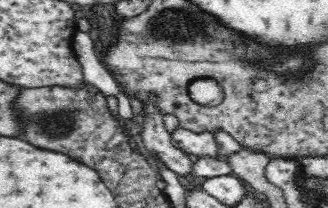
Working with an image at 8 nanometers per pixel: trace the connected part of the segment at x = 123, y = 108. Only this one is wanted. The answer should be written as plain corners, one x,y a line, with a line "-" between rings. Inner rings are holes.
80,32
74,36
74,52
78,56
78,62
82,64
84,68
84,82
96,86
106,98
116,98
118,100
118,116
122,120
132,120
138,112
138,108
132,104
132,100
126,100
124,98
124,92
120,88
120,84
112,82
110,78
110,72
102,66
102,62
98,60
98,54
96,54
96,46
92,42
92,38
88,36
88,32

